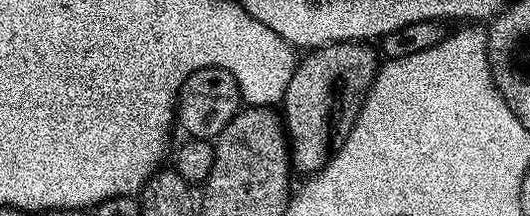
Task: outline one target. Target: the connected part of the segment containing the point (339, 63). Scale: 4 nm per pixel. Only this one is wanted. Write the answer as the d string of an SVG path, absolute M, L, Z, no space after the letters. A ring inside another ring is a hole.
M366 41L335 42L332 46L320 46L319 49L310 51L304 57L307 58L304 62L302 59L296 65L293 80L289 80L289 88L285 88L281 117L286 127L287 141L290 143L292 167L298 173L300 170L303 176L315 174L327 164L327 161L341 148L341 144L347 139L357 120L365 96L375 79L375 72L381 65L376 51L371 51L367 46L370 45Z

